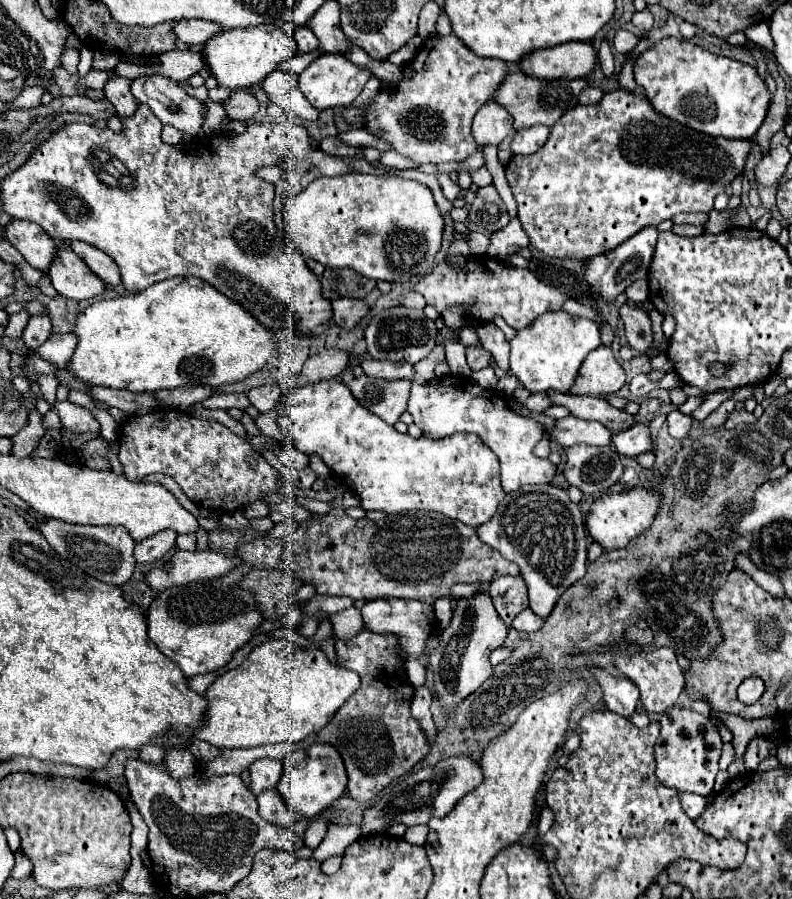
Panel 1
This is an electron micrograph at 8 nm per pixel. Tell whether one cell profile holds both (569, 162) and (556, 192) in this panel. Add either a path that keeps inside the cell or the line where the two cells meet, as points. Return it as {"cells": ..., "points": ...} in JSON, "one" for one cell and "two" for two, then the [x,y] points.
{"cells":"one","points":[[560,175]]}

